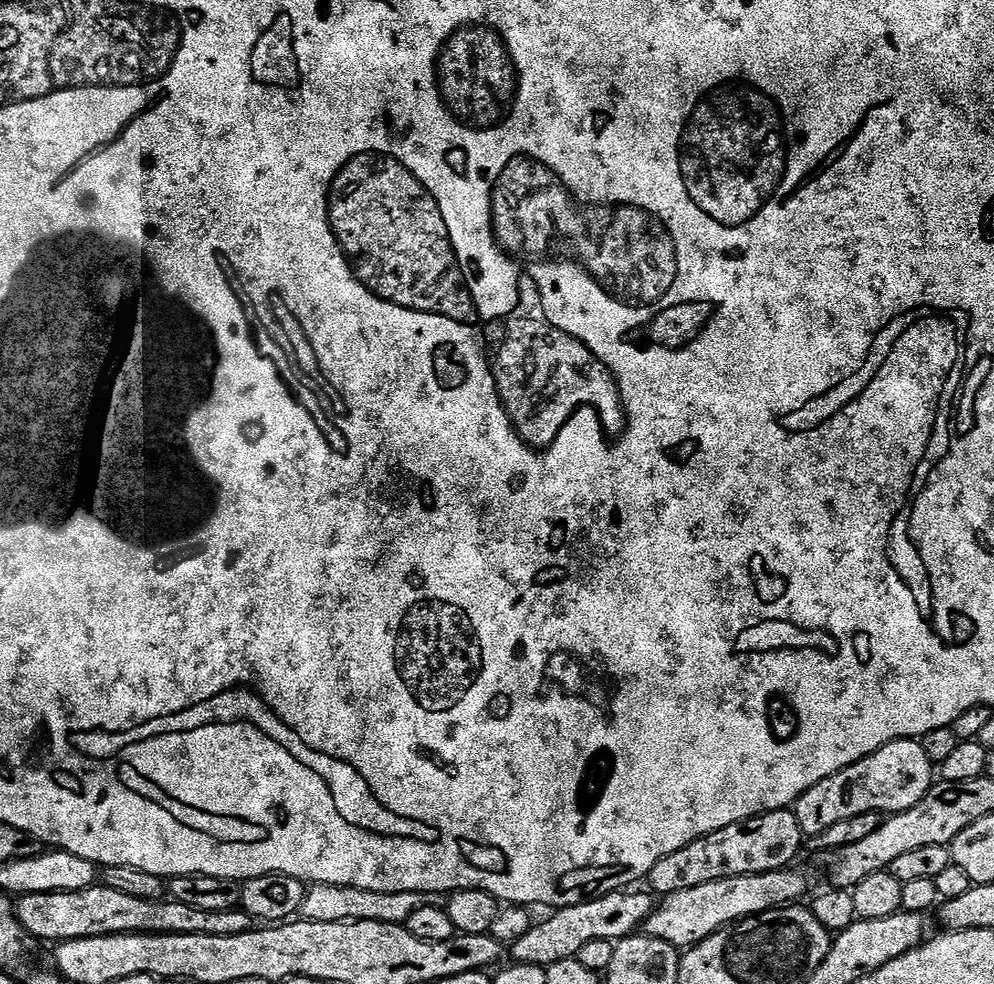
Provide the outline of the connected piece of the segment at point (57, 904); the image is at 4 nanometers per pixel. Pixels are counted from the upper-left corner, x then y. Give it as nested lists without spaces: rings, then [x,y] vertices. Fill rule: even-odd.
[[[93,886],[77,892],[43,892],[26,894],[14,904],[20,925],[37,941],[81,940],[87,936],[113,936],[119,932],[147,932],[149,934],[214,934],[229,936],[251,932],[254,921],[247,912],[219,912],[218,910],[194,910],[171,898],[143,900],[130,898],[122,890],[110,890],[103,886]]]

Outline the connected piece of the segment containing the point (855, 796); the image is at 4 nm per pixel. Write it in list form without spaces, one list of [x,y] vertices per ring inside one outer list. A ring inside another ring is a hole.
[[[916,738],[891,740],[857,764],[846,766],[846,770],[806,790],[806,794],[796,800],[794,811],[805,837],[817,836],[822,834],[822,830],[827,830],[846,818],[855,818],[857,814],[895,814],[910,810],[910,806],[922,802],[933,783],[934,765],[926,754],[923,743]]]

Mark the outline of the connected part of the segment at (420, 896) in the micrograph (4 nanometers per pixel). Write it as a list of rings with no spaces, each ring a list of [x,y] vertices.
[[[313,884],[305,891],[299,915],[310,922],[342,922],[343,920],[369,920],[370,922],[390,922],[404,924],[422,906],[445,907],[446,896],[442,892],[403,892],[402,894],[382,894],[374,890],[347,888],[333,884]]]

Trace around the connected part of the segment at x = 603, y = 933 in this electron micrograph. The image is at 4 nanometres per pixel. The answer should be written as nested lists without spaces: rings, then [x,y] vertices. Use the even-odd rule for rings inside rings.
[[[636,890],[607,892],[604,896],[594,896],[591,900],[584,900],[581,904],[555,909],[551,914],[548,914],[548,917],[541,924],[540,921],[533,923],[532,928],[526,930],[526,934],[522,934],[522,938],[518,938],[518,942],[514,942],[510,946],[510,956],[512,952],[511,959],[518,964],[533,964],[534,966],[548,968],[554,962],[574,960],[578,954],[578,950],[582,950],[582,946],[586,946],[586,942],[598,942],[599,940],[615,942],[624,939],[625,936],[633,935],[648,921],[650,914],[657,906],[657,901],[654,899],[651,891],[632,891]]]

